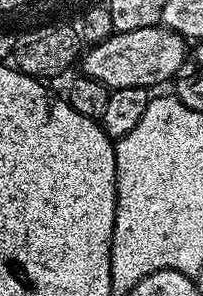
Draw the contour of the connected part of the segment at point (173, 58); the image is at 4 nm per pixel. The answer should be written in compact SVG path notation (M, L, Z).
M164 26L143 30L114 32L103 42L92 45L80 57L79 68L84 75L103 82L110 90L114 88L156 89L156 84L165 84L174 79L187 63L187 41Z

